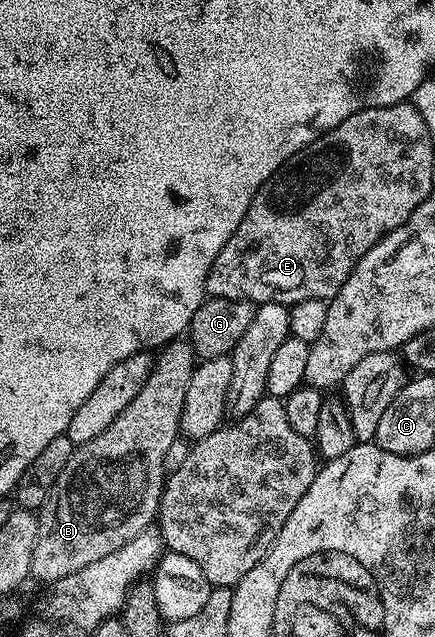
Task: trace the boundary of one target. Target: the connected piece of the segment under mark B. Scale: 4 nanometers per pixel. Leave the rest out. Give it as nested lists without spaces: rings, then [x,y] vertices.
[[[179,338],[163,344],[153,357],[148,378],[144,386],[140,386],[136,398],[132,398],[132,402],[120,410],[108,430],[96,434],[92,442],[75,447],[72,458],[68,458],[68,466],[60,478],[56,478],[38,512],[36,550],[32,550],[30,567],[30,575],[35,581],[53,582],[68,574],[76,574],[76,570],[84,570],[84,566],[112,554],[112,550],[120,550],[120,546],[132,542],[136,534],[145,532],[155,523],[158,504],[162,500],[162,486],[168,475],[166,455],[172,442],[180,436],[184,394],[188,394],[188,382],[192,382],[195,367],[196,353],[189,339]]]

